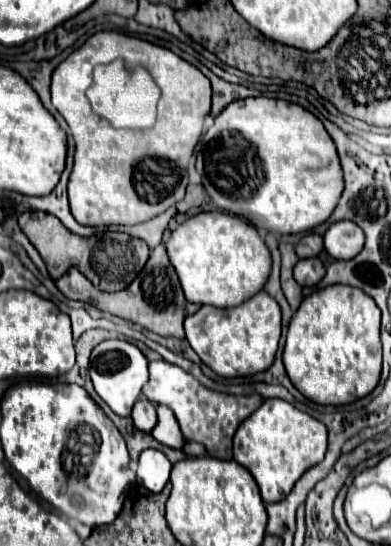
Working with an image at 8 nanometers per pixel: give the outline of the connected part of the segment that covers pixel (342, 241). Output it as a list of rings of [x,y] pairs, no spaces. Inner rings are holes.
[[[349,220],[335,222],[327,232],[325,232],[325,248],[327,252],[337,258],[337,260],[351,260],[355,258],[365,244],[365,234],[363,230]]]

